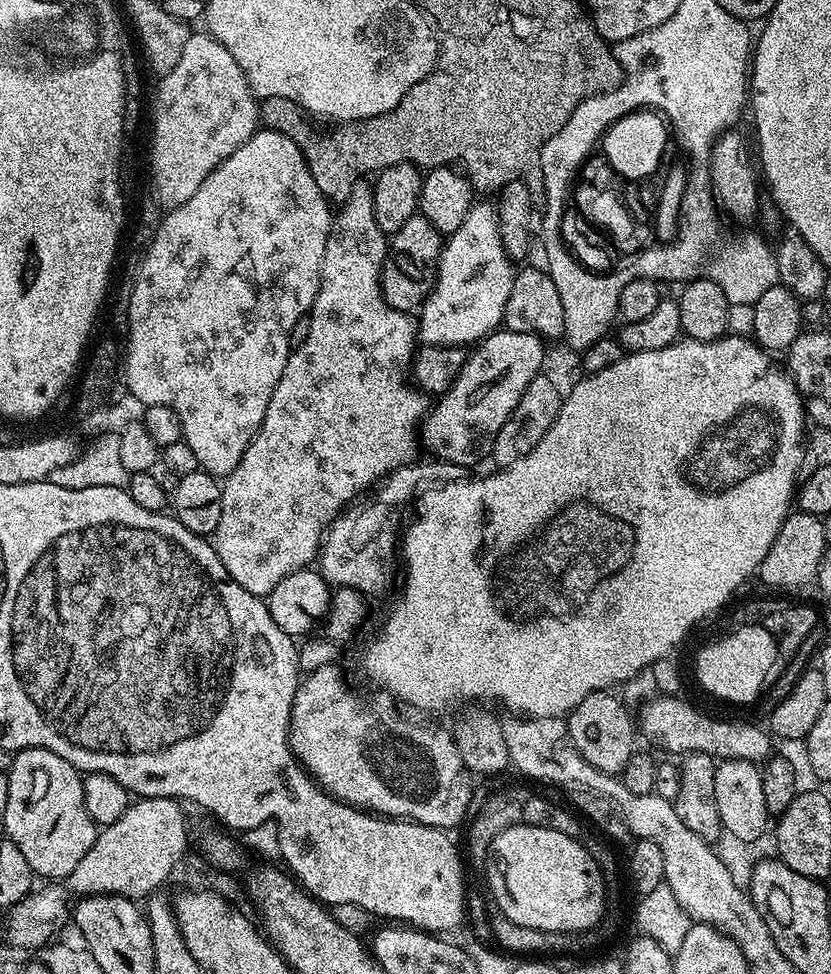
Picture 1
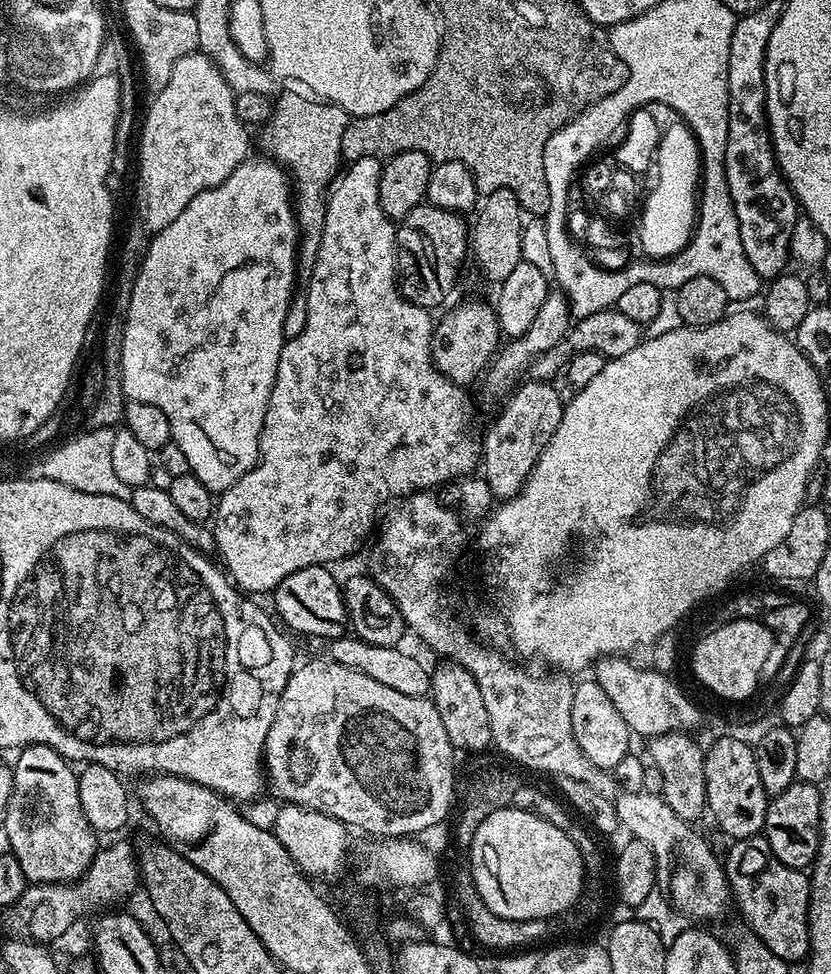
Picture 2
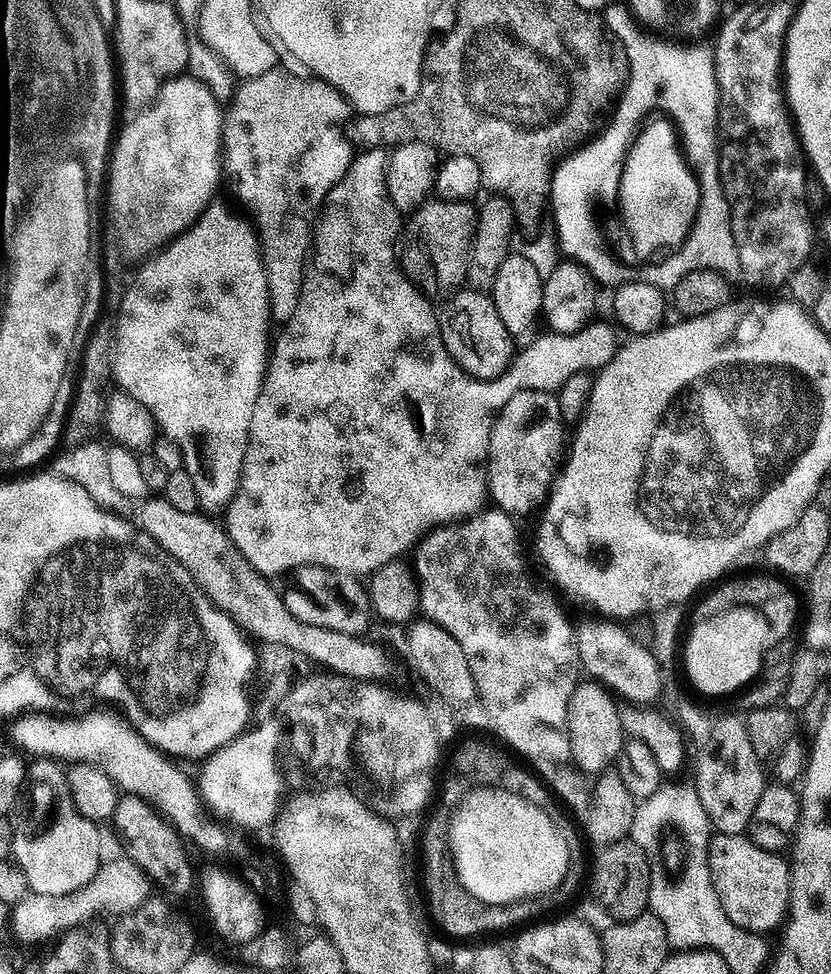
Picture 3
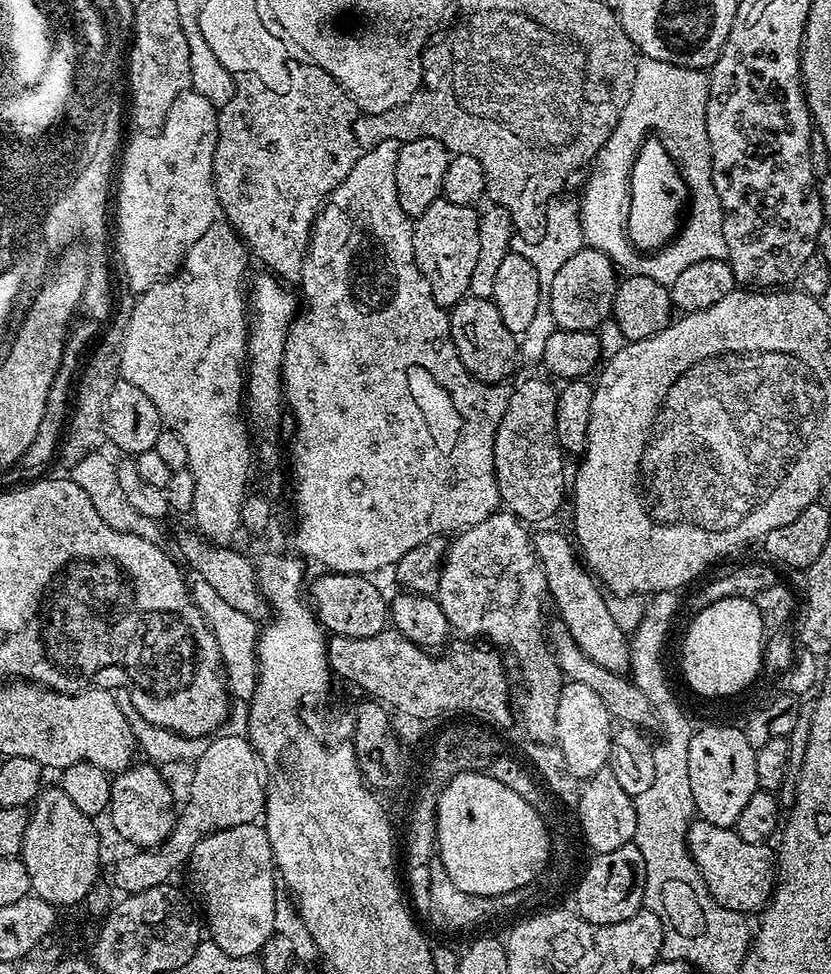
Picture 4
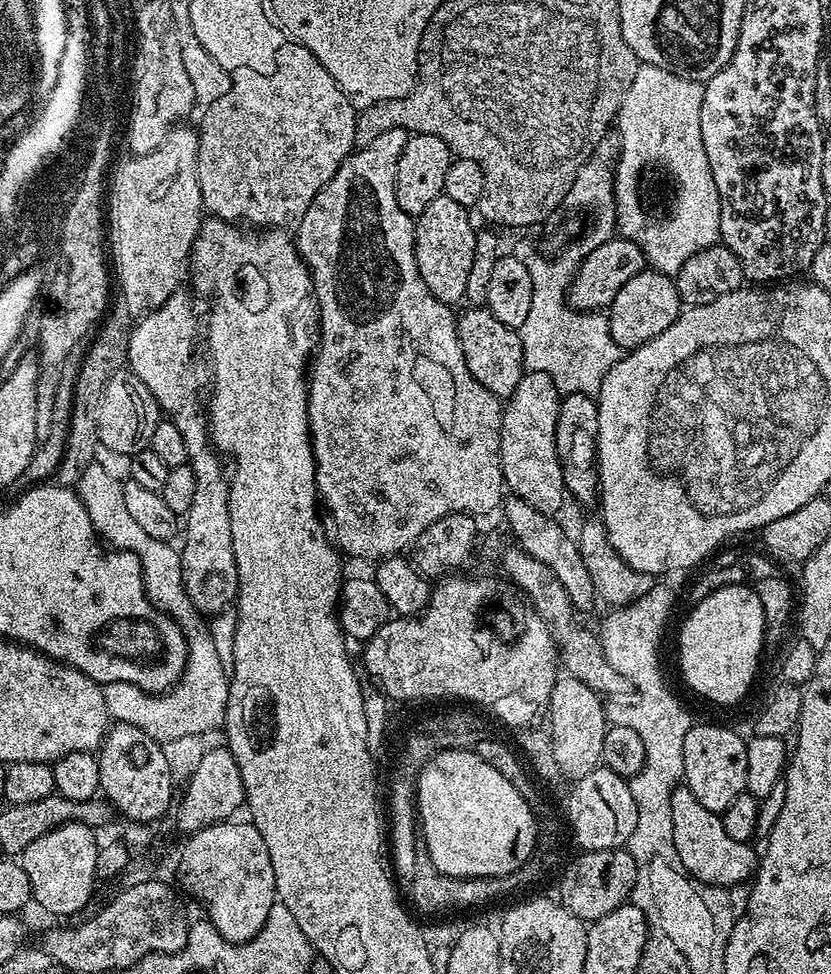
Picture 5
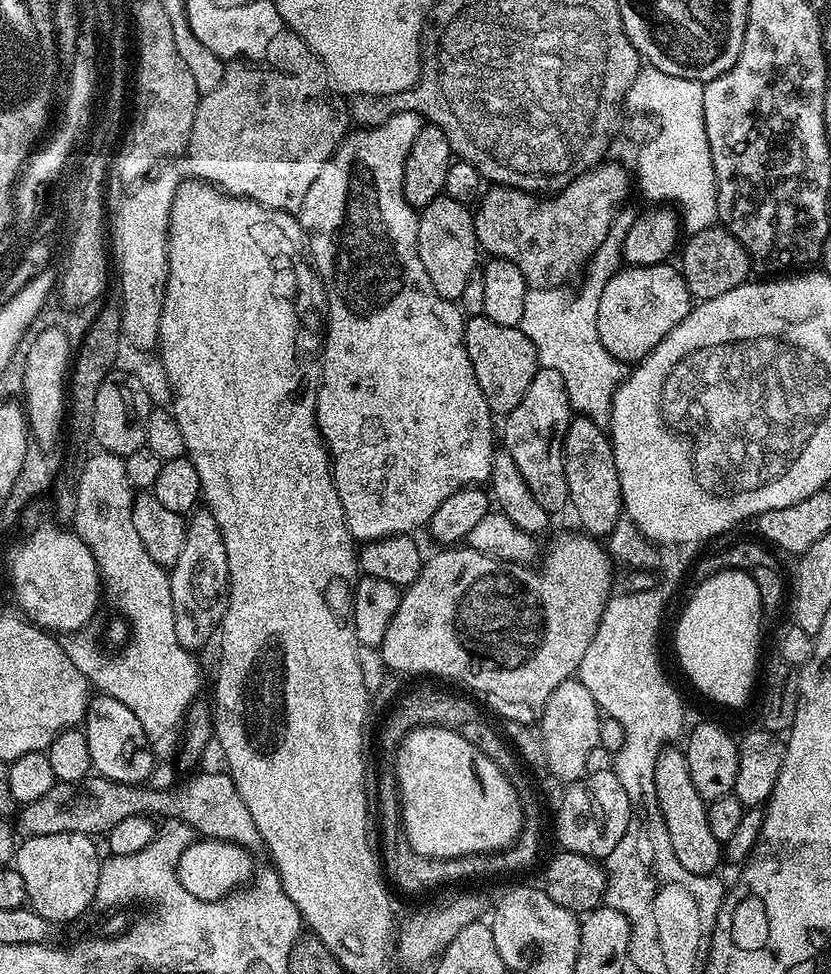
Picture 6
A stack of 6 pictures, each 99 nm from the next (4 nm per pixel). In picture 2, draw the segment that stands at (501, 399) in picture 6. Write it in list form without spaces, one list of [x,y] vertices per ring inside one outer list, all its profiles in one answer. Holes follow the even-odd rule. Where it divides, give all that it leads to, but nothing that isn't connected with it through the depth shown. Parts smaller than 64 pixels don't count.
[[[472,300],[469,304],[460,304],[453,312],[439,317],[432,334],[432,361],[438,371],[446,378],[461,386],[469,386],[481,379],[487,372],[493,356],[502,344],[500,323],[496,309],[491,303],[483,304]]]

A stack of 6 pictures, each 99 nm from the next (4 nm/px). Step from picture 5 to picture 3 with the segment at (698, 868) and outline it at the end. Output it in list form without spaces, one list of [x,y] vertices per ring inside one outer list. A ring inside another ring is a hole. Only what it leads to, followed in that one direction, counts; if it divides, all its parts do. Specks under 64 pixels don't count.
[[[716,834],[708,841],[708,869],[730,922],[757,934],[775,933],[781,927],[792,893],[792,869],[781,853],[758,846],[744,834]]]

